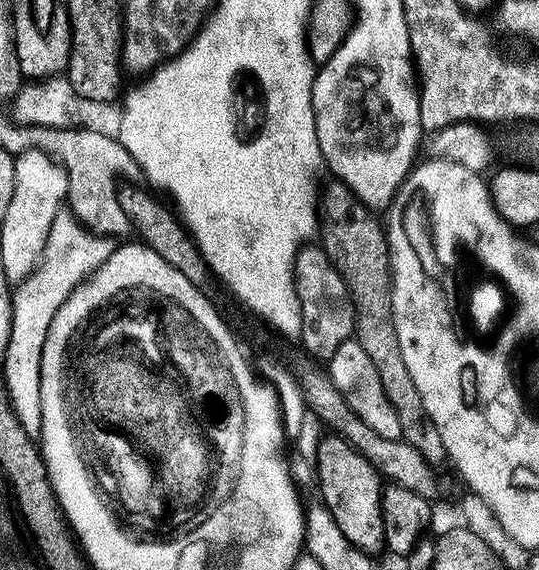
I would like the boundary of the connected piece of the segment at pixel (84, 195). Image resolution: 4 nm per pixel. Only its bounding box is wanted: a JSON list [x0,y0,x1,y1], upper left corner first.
[65,131,139,235]

